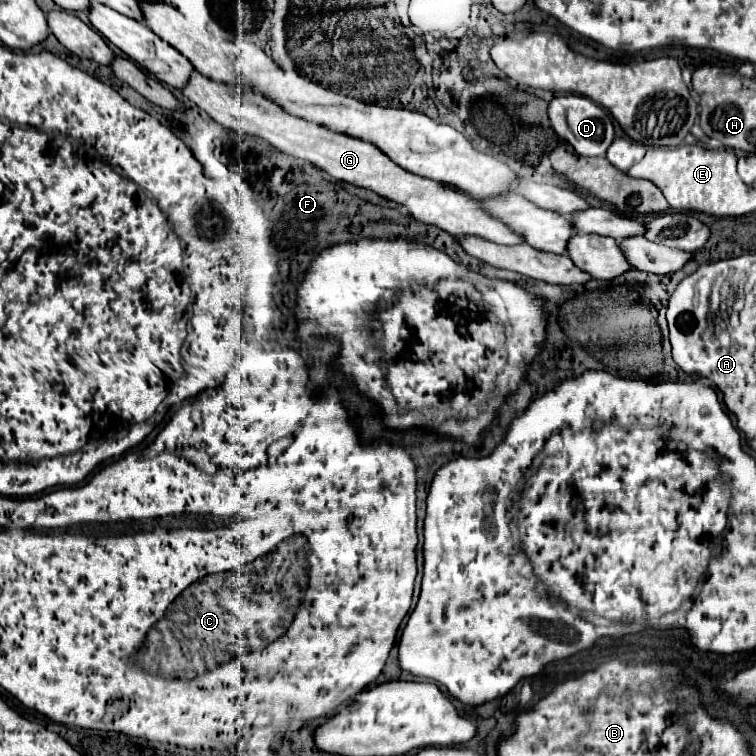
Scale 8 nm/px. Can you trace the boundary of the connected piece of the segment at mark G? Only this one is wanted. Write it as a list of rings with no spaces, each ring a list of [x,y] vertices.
[[[194,73],[188,87],[182,89],[182,93],[192,99],[200,109],[204,109],[214,121],[220,125],[238,131],[240,135],[256,135],[266,139],[270,145],[274,145],[280,151],[296,151],[298,159],[310,161],[316,167],[324,169],[338,181],[348,181],[352,185],[360,185],[366,189],[372,189],[374,193],[398,201],[406,205],[412,213],[414,219],[440,227],[452,235],[460,233],[470,233],[470,235],[480,235],[488,241],[500,243],[500,245],[516,245],[522,243],[524,239],[516,233],[512,233],[504,223],[494,219],[490,213],[486,213],[480,205],[474,201],[468,201],[466,197],[460,197],[458,193],[446,189],[444,185],[430,181],[426,177],[414,175],[400,165],[392,163],[390,157],[386,157],[378,147],[372,143],[354,139],[350,135],[334,133],[322,125],[298,119],[282,111],[276,103],[270,99],[252,93],[246,87],[234,87],[226,83],[216,83],[212,79],[202,77],[200,73]]]

